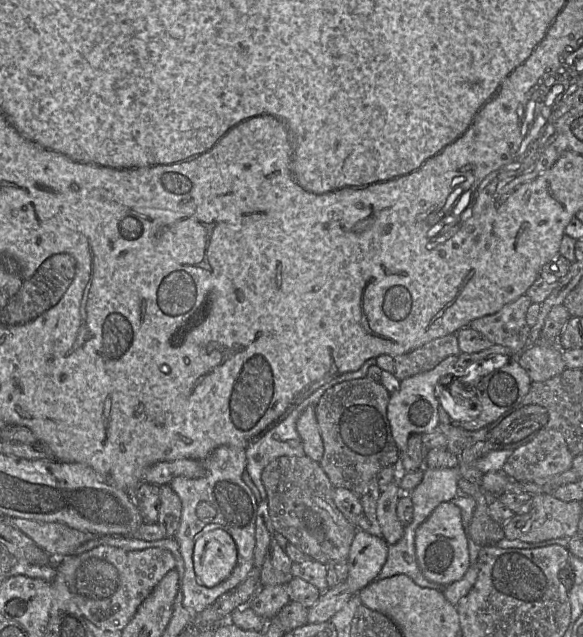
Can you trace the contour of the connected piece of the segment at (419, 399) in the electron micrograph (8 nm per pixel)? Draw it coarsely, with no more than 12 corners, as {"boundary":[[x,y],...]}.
{"boundary":[[450,357],[400,380],[387,417],[401,453],[411,434],[439,425],[439,400],[449,377],[474,368]]}

